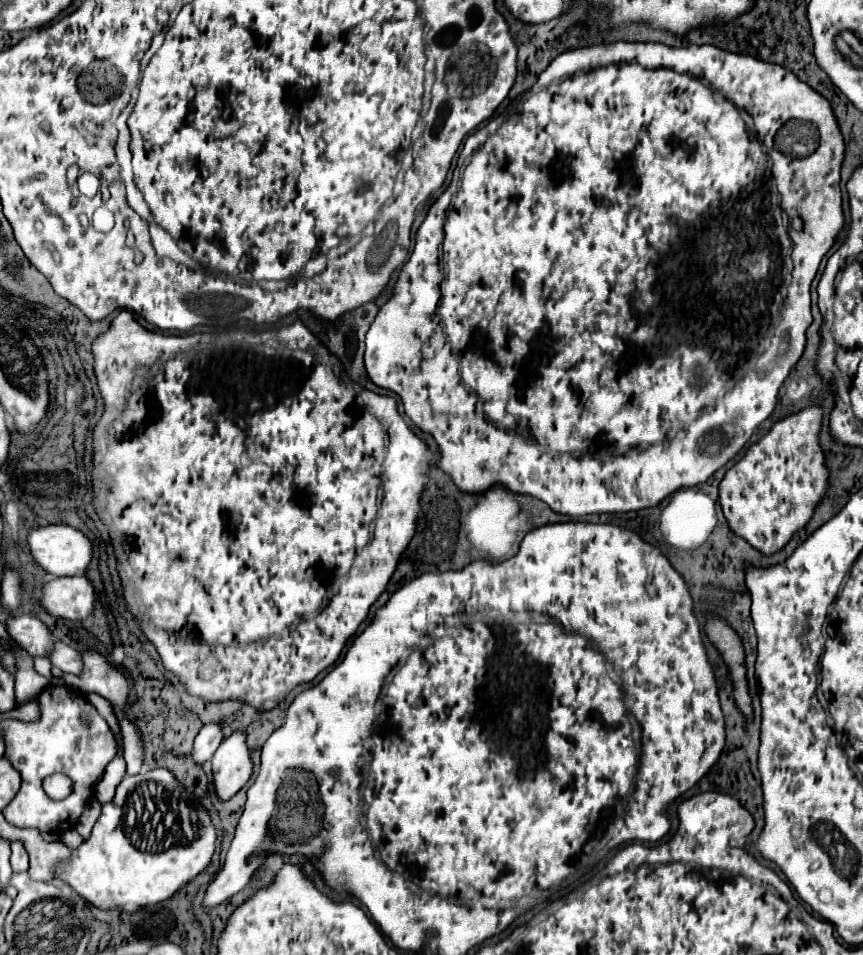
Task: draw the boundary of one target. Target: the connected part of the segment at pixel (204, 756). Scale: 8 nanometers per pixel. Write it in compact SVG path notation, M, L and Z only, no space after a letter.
M216 722L204 724L202 730L198 732L196 740L194 740L194 750L192 750L192 758L202 764L206 760L210 760L214 756L214 752L218 750L218 746L222 744L224 736L222 736L222 726Z

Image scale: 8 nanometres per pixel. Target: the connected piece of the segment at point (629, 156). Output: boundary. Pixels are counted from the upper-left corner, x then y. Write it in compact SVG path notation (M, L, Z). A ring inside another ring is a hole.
M620 40L620 42L612 42L612 44L598 44L598 46L574 48L574 50L566 50L566 52L562 52L562 54L558 54L558 56L548 64L548 68L538 76L536 84L519 97L516 110L510 114L508 120L506 120L500 128L498 128L498 126L500 126L500 120L492 120L490 124L486 124L484 128L480 128L480 130L476 130L476 132L473 134L471 133L468 136L468 140L466 140L464 148L462 148L462 152L460 152L458 166L456 166L462 174L458 192L452 196L452 188L456 188L456 184L458 184L458 174L456 174L454 180L450 182L448 190L446 190L446 192L444 192L444 194L430 206L426 220L424 220L422 226L418 228L416 244L414 244L412 256L410 256L410 260L408 260L408 262L402 266L402 270L400 270L400 276L398 276L398 282L396 282L396 288L394 288L394 296L380 308L376 320L372 322L372 326L370 326L368 334L366 334L366 349L364 353L365 369L368 370L368 376L370 376L370 380L372 380L376 386L380 386L380 388L384 388L384 390L390 390L390 392L396 392L396 394L402 398L404 410L406 410L406 414L410 416L410 420L412 420L422 432L430 434L430 436L434 438L434 442L438 444L440 458L438 458L436 466L438 466L444 474L448 474L448 476L452 478L452 482L456 484L458 490L462 490L462 492L466 492L466 494L482 494L482 492L486 492L486 490L492 488L492 486L504 486L506 490L510 490L510 492L514 492L514 494L528 494L528 496L534 496L534 498L546 502L554 512L560 512L560 514L566 514L566 516L616 514L616 512L632 512L632 510L642 510L642 508L658 506L658 504L660 504L666 496L670 496L672 492L676 492L676 490L680 490L680 488L688 488L688 486L696 486L696 484L706 482L718 468L722 468L726 462L730 462L730 460L742 450L742 446L750 440L750 436L756 432L756 428L758 428L758 426L760 426L760 424L774 412L776 402L778 402L778 390L780 390L780 386L784 384L784 380L788 378L790 370L796 366L796 362L798 362L800 356L804 354L804 348L806 348L806 330L808 330L808 326L812 324L810 294L812 280L814 280L814 276L816 276L816 272L818 272L818 266L820 266L822 258L824 258L826 252L834 246L834 242L836 242L840 230L844 228L844 210L842 210L842 192L840 192L840 170L842 170L842 162L844 162L844 154L846 154L846 144L844 144L842 132L840 132L840 128L838 128L838 124L836 124L836 116L834 116L834 112L832 112L832 108L830 108L830 104L828 104L828 100L826 100L824 96L820 96L820 94L818 94L816 90L812 90L808 84L804 84L802 80L798 80L798 76L796 76L792 70L782 68L782 66L778 66L778 64L768 64L768 62L756 60L756 58L752 58L752 56L726 52L726 50L720 50L720 48L716 48L716 46L706 46L706 44L704 44L704 46L670 48L670 46L664 46L664 44L650 44L650 42L648 42L648 44L642 44L642 42L622 42L622 40ZM708 84L712 84L712 88L720 88L720 92L724 92L724 96L728 96L728 100L724 98L722 94L718 94L716 90L712 90ZM768 156L772 158L772 174L774 174L776 186L778 186L778 190L780 190L780 194L782 194L782 208L786 208L788 216L800 216L800 218L804 220L804 230L802 230L802 232L792 232L794 244L792 244L792 240L790 240L788 228L784 228L784 222L782 222L780 218L770 220L770 210L768 210L768 206L764 206L766 202L762 202L762 196L760 196L760 202L756 202L756 188L776 188L776 186L772 184L772 176L770 176L770 158L768 158ZM500 188L506 192L508 202L514 204L514 210L512 210L512 208L508 210L508 220L506 220L506 226L508 226L508 228L504 228L504 230L508 230L508 232L504 232L504 234L506 234L504 240L496 238L496 230L500 228L500 220L502 220L502 190L500 190ZM774 332L778 332L778 334L776 334L776 342L778 342L778 338L788 338L790 350L788 350L788 356L786 356L780 364L770 366L770 362L774 362L776 356L778 356L778 344L772 342L772 346L770 346L770 338L774 336ZM754 362L756 362L756 366L754 366L754 370L748 374L748 366L752 366ZM479 400L482 402L482 410L484 410L486 416L484 416L484 414L478 414L478 410L476 410L476 402L478 403ZM712 428L721 429L723 433L726 431L727 434L734 434L732 440L730 440L730 444L728 444L718 456L706 456L706 454L702 454L700 448L698 448L698 442L700 442L700 440L704 438L704 434L710 432Z

